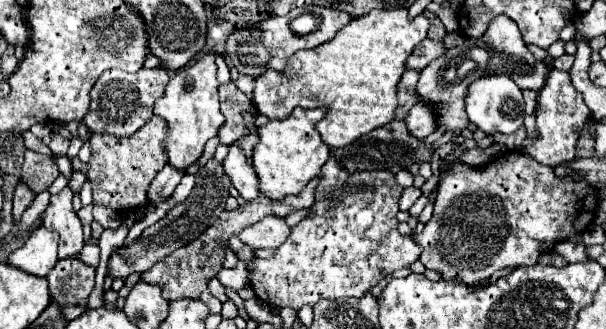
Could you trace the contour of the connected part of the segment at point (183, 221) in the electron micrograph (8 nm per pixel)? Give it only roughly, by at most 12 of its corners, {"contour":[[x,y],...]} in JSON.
{"contour":[[216,160],[186,202],[110,258],[108,274],[146,272],[210,228],[230,196]]}

